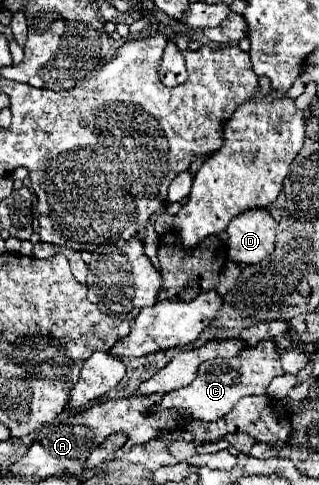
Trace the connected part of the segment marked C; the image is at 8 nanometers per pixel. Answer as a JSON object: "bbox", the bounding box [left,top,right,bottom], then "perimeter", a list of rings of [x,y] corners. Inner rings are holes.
{"bbox":[158,338,284,422],"perimeter":[[[272,338],[262,340],[258,346],[244,348],[234,358],[214,358],[214,360],[208,360],[206,364],[202,364],[196,380],[180,390],[166,394],[162,398],[162,402],[158,404],[158,410],[168,410],[168,408],[186,410],[198,420],[216,422],[222,416],[226,416],[242,396],[266,394],[266,388],[270,386],[272,378],[282,376],[282,374],[284,374],[284,368],[280,364],[276,342]]]}

